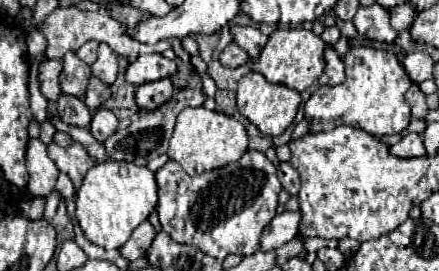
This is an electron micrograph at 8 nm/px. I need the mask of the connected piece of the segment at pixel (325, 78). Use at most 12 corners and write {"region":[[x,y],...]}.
{"region":[[325,49],[321,85],[345,81],[345,67],[335,49]]}

